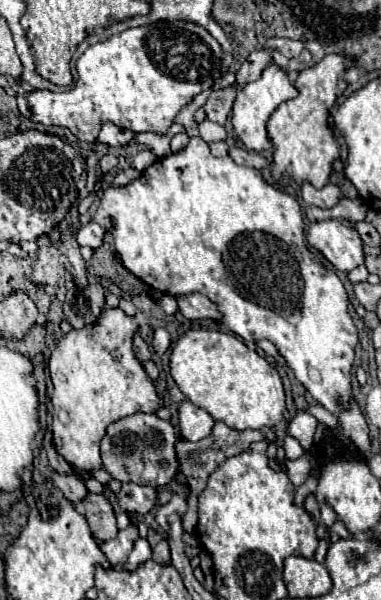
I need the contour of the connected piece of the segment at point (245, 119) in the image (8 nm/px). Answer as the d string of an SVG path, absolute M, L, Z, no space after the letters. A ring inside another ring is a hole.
M271 62L263 70L259 80L245 84L243 90L237 92L237 98L235 98L235 104L233 104L233 112L231 112L231 122L233 122L237 138L245 144L247 150L263 152L263 150L271 148L271 138L267 134L267 120L269 120L269 116L275 112L275 108L281 102L291 100L295 96L297 96L297 88L289 82L287 72L283 68L279 68L275 62Z

